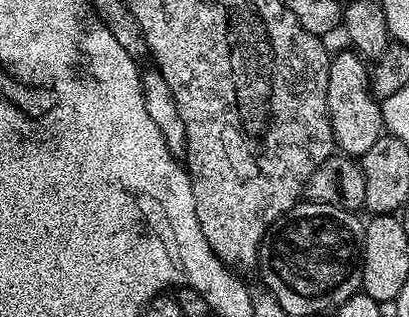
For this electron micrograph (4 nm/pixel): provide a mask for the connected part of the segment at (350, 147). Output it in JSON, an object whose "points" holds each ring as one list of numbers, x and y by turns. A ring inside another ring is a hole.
{"points":[[346,48,331,57,328,68,328,112,334,129,334,145,343,155,361,159,372,144,382,137,382,108,379,99,370,90,370,70,361,54]]}

